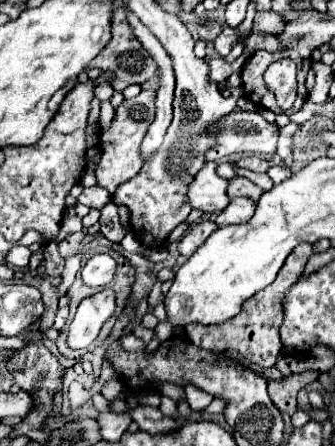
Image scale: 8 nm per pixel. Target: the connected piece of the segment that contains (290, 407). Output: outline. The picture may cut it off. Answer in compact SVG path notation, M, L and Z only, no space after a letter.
M300 372L300 374L290 374L286 378L280 380L272 380L268 376L262 376L268 382L268 394L272 398L272 402L286 414L294 414L294 398L298 394L300 388L304 388L306 384L314 382L318 378L316 372Z

